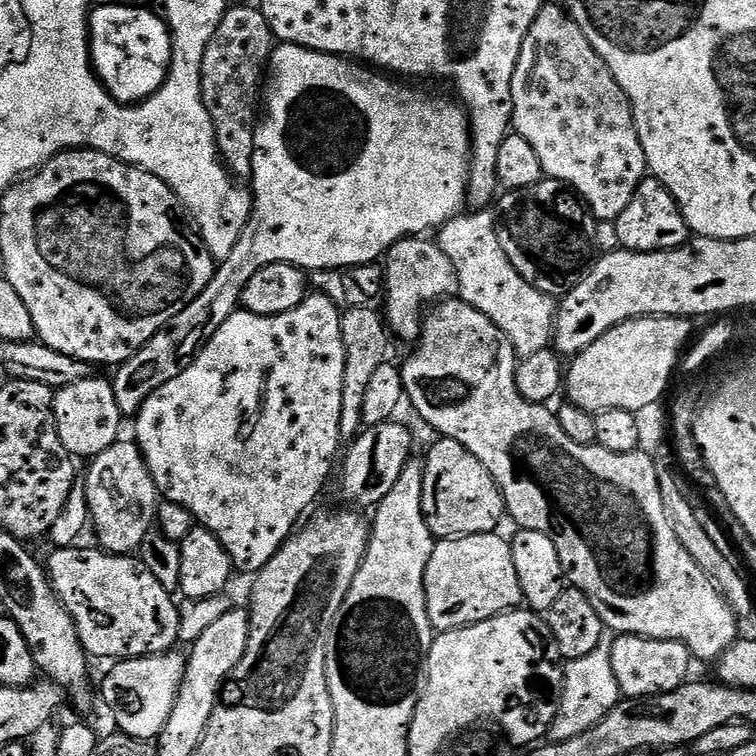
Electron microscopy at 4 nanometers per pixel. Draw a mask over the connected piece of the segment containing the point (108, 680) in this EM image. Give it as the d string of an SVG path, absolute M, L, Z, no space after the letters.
M165 652L163 656L143 656L137 660L113 663L104 680L104 704L112 711L116 724L124 736L155 741L174 710L178 690L184 681L185 653Z

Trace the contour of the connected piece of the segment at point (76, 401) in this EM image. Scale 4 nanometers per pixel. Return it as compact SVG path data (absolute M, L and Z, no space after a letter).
M97 374L67 384L65 388L55 393L52 409L56 415L58 438L62 438L62 446L66 446L66 450L74 458L98 456L121 439L122 417L118 410L118 402L114 398L114 386L111 379L103 380L102 376Z

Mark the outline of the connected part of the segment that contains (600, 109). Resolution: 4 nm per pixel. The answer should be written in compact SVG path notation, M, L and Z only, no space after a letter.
M545 3L526 34L526 42L522 42L522 54L518 54L518 66L512 79L512 128L515 135L526 138L526 142L534 146L545 177L570 185L597 221L615 222L622 210L630 206L634 190L646 179L646 154L638 138L632 104L614 74L610 74L610 66L606 66L598 50L590 46L586 34L582 34L567 8L556 4Z

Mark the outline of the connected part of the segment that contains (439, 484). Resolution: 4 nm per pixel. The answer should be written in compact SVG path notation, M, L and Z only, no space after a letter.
M443 438L423 457L424 485L422 486L422 506L428 529L436 538L477 536L499 529L500 519L505 519L504 495L494 482L490 470L453 440Z

